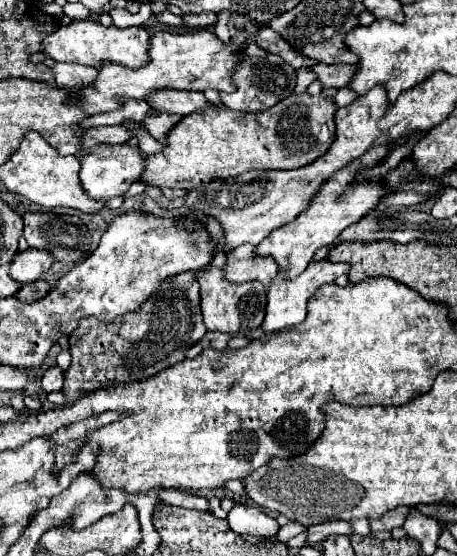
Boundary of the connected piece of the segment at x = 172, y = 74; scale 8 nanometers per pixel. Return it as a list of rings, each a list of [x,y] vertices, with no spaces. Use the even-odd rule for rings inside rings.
[[[201,29],[201,31],[191,31],[191,33],[167,33],[167,31],[159,31],[153,35],[151,39],[151,63],[139,69],[131,69],[125,65],[115,65],[115,63],[107,63],[99,69],[97,81],[93,85],[81,87],[81,89],[73,89],[73,93],[81,95],[83,101],[73,103],[83,107],[83,111],[87,111],[87,115],[95,115],[95,113],[103,113],[103,111],[113,111],[119,109],[121,103],[115,99],[119,95],[125,97],[133,97],[133,99],[143,99],[147,97],[151,91],[159,91],[159,89],[185,89],[185,91],[207,91],[207,89],[215,89],[215,91],[225,91],[225,93],[233,93],[237,87],[231,81],[231,75],[235,71],[235,67],[241,63],[241,51],[243,45],[247,41],[247,33],[237,33],[235,37],[231,37],[227,43],[223,43],[213,31],[209,29]]]

